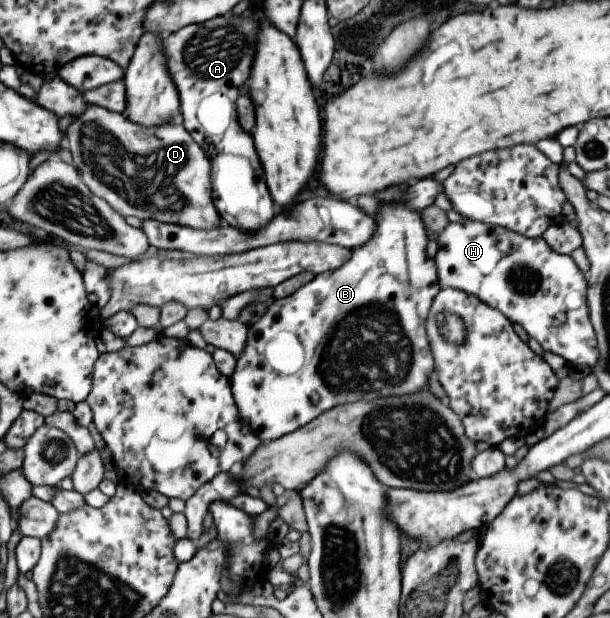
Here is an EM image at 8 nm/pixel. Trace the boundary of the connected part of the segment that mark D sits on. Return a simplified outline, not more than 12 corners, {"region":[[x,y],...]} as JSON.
{"region":[[86,102],[66,128],[81,181],[117,214],[221,226],[209,160],[180,121]]}

